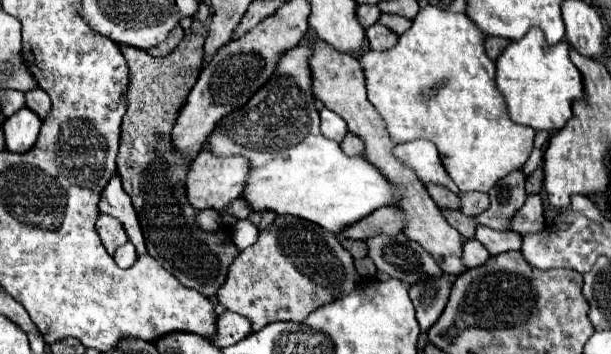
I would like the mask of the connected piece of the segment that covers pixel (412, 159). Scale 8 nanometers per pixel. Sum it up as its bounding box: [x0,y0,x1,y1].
[393,139,459,195]

